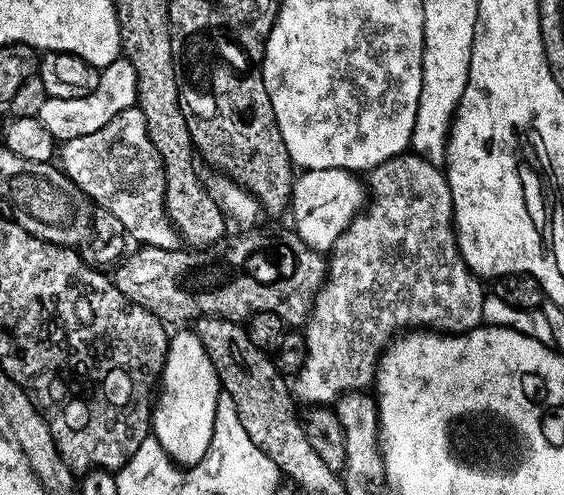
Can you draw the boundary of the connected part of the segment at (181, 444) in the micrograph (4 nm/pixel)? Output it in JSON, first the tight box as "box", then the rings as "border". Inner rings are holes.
{"box":[152,331,220,466],"border":[[[197,331],[178,332],[169,337],[160,387],[152,404],[152,434],[164,446],[171,460],[179,466],[191,466],[208,454],[216,423],[220,393],[216,366],[204,350]]]}

